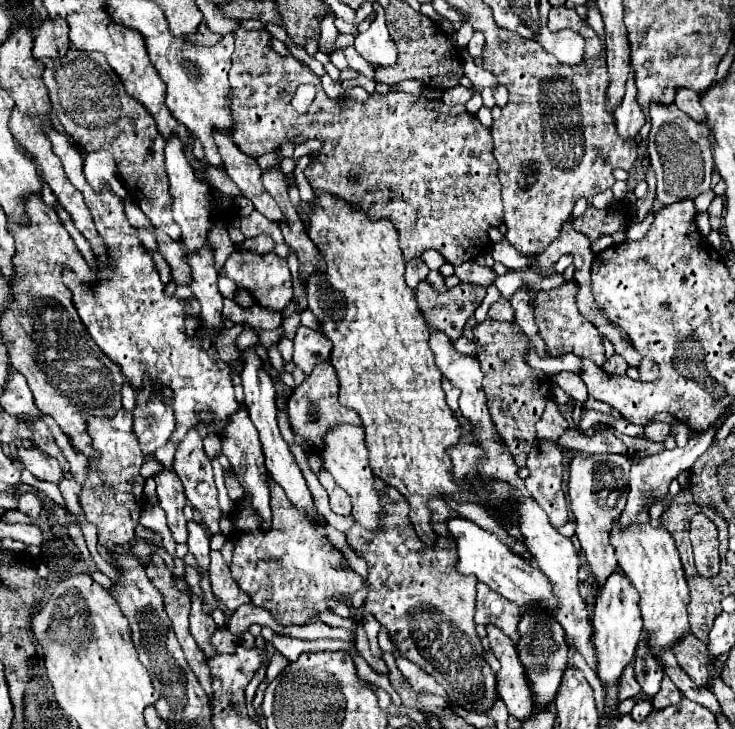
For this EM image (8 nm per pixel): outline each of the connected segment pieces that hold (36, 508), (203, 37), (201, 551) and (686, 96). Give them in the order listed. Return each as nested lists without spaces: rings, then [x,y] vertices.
[[[31,492],[21,494],[21,496],[19,496],[19,506],[17,506],[17,510],[23,512],[25,516],[29,516],[29,518],[33,520],[33,524],[37,524],[39,512],[41,512],[41,500],[39,500],[35,494],[31,494]]]
[[[205,22],[199,24],[199,28],[197,28],[195,34],[189,34],[189,36],[185,36],[185,38],[187,38],[191,44],[197,44],[197,46],[213,46],[213,44],[217,44],[217,42],[221,40],[219,34],[211,34],[211,30],[207,28]]]
[[[193,520],[187,522],[187,532],[189,532],[189,540],[187,540],[189,552],[197,558],[199,568],[203,572],[207,572],[207,568],[209,568],[209,538],[205,536],[203,528]]]
[[[681,88],[681,92],[677,92],[675,104],[677,104],[685,114],[689,114],[693,120],[697,120],[697,122],[703,122],[703,120],[705,120],[705,110],[703,110],[701,104],[699,104],[699,94],[697,94],[697,92],[687,90],[687,88]]]

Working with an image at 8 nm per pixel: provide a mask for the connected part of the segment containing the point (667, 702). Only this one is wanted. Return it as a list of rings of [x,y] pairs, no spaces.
[[[665,676],[663,678],[663,682],[661,682],[661,690],[653,696],[653,706],[655,706],[655,710],[659,710],[659,708],[665,708],[665,706],[671,706],[671,704],[679,704],[681,702],[681,692],[677,692],[677,686]]]

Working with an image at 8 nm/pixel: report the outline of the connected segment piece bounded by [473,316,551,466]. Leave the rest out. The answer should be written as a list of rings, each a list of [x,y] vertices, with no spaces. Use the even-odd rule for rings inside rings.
[[[487,316],[475,326],[473,334],[473,340],[477,342],[477,358],[485,372],[483,390],[487,394],[489,414],[493,416],[493,424],[497,424],[497,432],[505,440],[509,452],[513,452],[515,464],[525,466],[535,442],[535,422],[541,418],[549,400],[551,378],[545,372],[537,372],[537,368],[529,368],[529,362],[525,360],[529,338],[516,323],[497,322]]]

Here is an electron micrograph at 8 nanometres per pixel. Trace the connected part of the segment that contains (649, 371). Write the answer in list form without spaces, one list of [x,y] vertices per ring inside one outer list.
[[[643,358],[641,364],[639,364],[639,372],[641,372],[641,380],[643,382],[651,382],[651,380],[657,380],[659,378],[659,368],[653,360],[649,358]]]

